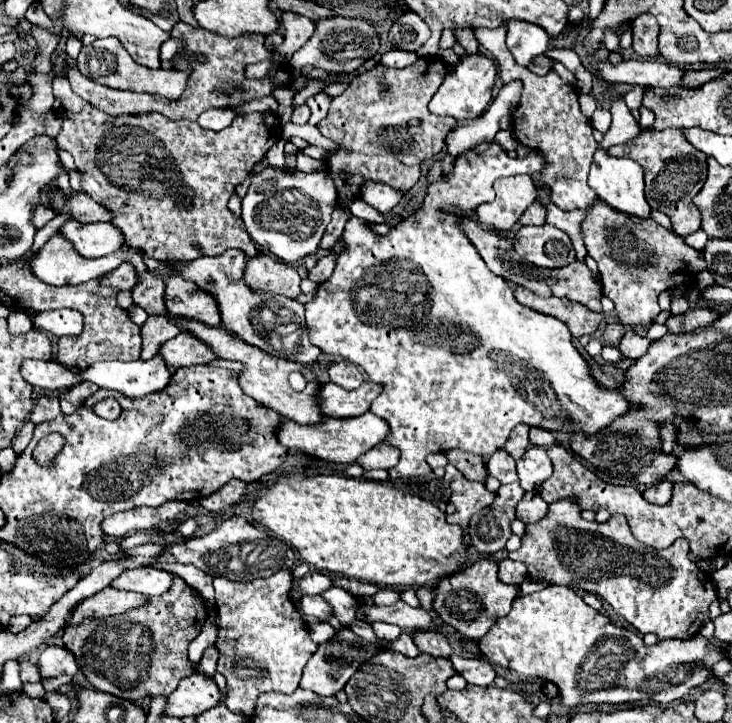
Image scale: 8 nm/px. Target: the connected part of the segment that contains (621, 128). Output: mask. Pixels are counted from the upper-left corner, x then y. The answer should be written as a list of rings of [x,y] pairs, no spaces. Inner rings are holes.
[[[620,96],[610,100],[610,112],[612,112],[612,126],[604,134],[602,142],[598,142],[598,148],[610,148],[614,144],[628,142],[628,140],[636,138],[636,134],[640,132],[638,122],[632,118],[628,106],[624,104],[624,100]]]

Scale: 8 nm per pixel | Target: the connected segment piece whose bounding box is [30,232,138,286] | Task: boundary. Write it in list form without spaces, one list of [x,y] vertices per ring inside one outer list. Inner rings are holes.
[[[60,232],[54,234],[32,258],[30,258],[30,270],[32,274],[46,282],[46,284],[52,284],[52,286],[62,286],[62,280],[64,284],[82,284],[86,280],[92,280],[92,278],[100,278],[102,274],[108,274],[116,268],[116,262],[126,262],[132,254],[136,254],[138,250],[136,248],[128,248],[128,250],[118,250],[118,252],[112,252],[108,256],[102,256],[102,258],[84,258],[74,246],[72,242],[68,242]]]

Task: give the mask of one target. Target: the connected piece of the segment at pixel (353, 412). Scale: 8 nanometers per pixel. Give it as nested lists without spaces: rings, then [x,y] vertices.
[[[332,382],[322,386],[322,412],[332,418],[354,418],[370,410],[372,400],[382,392],[380,384],[364,382],[358,390],[344,390]]]

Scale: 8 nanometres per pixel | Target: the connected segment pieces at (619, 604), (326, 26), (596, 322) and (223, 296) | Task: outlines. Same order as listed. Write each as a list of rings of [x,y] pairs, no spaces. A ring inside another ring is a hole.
[[[568,500],[550,504],[546,518],[528,524],[522,546],[510,552],[508,558],[526,564],[528,578],[532,580],[546,580],[598,594],[640,634],[652,632],[658,640],[686,640],[696,636],[702,622],[708,620],[710,602],[716,600],[710,576],[696,568],[684,538],[676,540],[666,550],[656,550],[640,544],[632,536],[622,514],[612,514],[604,524],[586,522],[580,516],[580,506]],[[584,576],[604,578],[584,582]]]
[[[332,16],[332,18],[322,18],[316,20],[316,30],[312,38],[294,52],[290,60],[290,70],[292,74],[300,74],[306,68],[322,68],[328,72],[338,72],[338,74],[350,74],[356,72],[366,60],[374,58],[378,50],[378,40],[376,40],[376,30],[370,22],[360,20],[360,18],[344,18],[344,16]]]
[[[522,286],[514,290],[514,298],[522,306],[528,306],[536,312],[544,312],[548,316],[562,320],[570,328],[570,334],[574,338],[596,332],[596,328],[600,326],[600,320],[602,320],[602,314],[592,312],[584,304],[568,302],[568,298],[540,298],[540,296],[532,294],[530,290],[524,290]]]
[[[226,250],[220,256],[200,256],[196,260],[164,260],[164,264],[184,280],[194,282],[206,294],[212,294],[220,308],[222,326],[246,344],[252,344],[280,358],[300,362],[304,366],[316,362],[320,350],[316,350],[316,346],[308,342],[308,330],[304,326],[304,306],[280,294],[254,292],[248,286],[244,286],[242,276],[246,258],[244,254],[240,254],[240,250]],[[256,324],[260,324],[262,330],[258,330]]]

